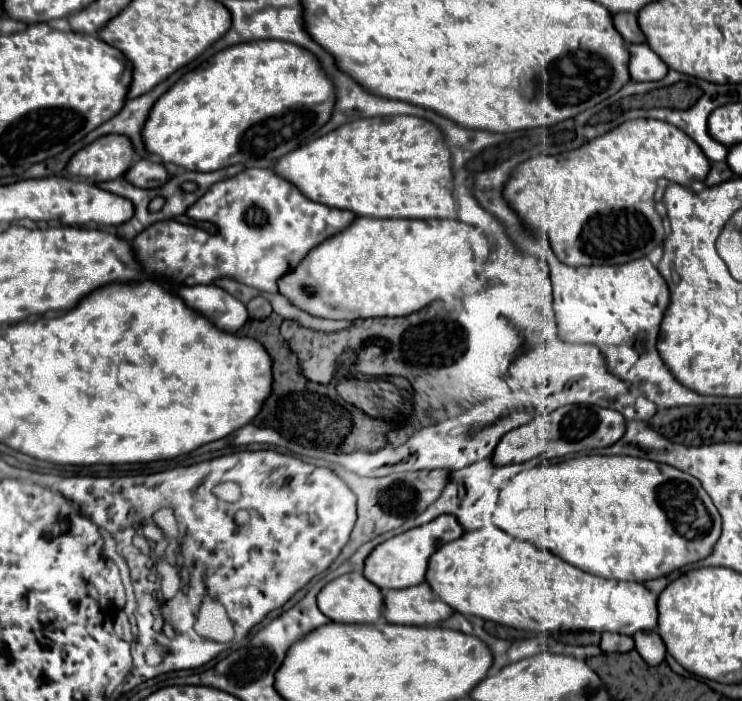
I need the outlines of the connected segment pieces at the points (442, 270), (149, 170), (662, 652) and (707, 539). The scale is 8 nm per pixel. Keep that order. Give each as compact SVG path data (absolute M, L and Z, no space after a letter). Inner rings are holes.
M456 204L456 218L356 218L346 230L342 230L338 236L328 238L326 242L322 242L320 246L316 246L302 262L298 268L294 268L292 272L284 274L278 280L278 290L280 294L284 294L294 306L306 310L312 316L320 316L320 318L340 318L340 320L356 320L356 318L376 318L376 316L408 316L412 312L418 312L420 308L426 308L428 304L432 304L438 298L450 296L454 294L468 278L474 278L484 264L490 260L492 248L490 248L490 236L486 236L480 228L470 226L466 222L460 222L457 215L458 204Z
M140 160L126 172L126 180L140 188L160 188L166 184L168 172L164 164L152 160Z
M642 630L634 634L634 642L636 642L636 650L638 654L650 664L650 666L658 666L664 658L666 658L666 646L662 642L662 638L658 636L656 630Z
M578 456L524 470L500 492L494 524L588 574L634 582L666 576L710 556L722 532L722 518L700 480L674 466L632 456Z

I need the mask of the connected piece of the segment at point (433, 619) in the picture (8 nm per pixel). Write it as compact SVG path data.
M426 582L402 590L384 590L384 618L392 624L430 626L444 622L452 612Z

